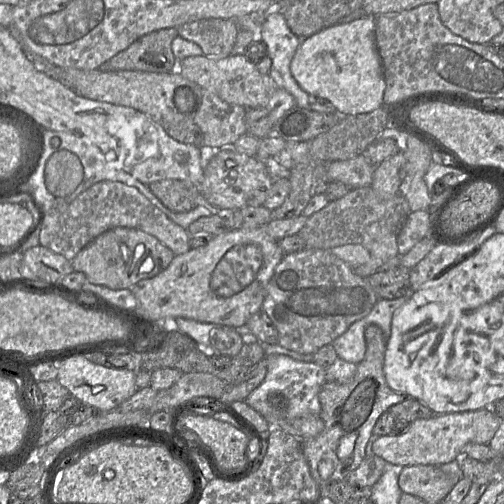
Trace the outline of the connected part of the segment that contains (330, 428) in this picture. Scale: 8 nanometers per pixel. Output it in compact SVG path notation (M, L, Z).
M370 324L365 329L365 340L365 357L357 364L353 378L345 383L325 382L319 391L323 431L314 438L300 440L311 476L319 488L347 481L347 476L367 457L366 447L379 417L406 398L404 394L392 390L386 382L383 366L388 339L382 329Z

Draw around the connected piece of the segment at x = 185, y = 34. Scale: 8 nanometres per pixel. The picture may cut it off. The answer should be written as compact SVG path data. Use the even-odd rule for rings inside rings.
M202 19L177 27L183 39L196 43L203 54L213 58L224 58L232 54L239 28L235 19Z

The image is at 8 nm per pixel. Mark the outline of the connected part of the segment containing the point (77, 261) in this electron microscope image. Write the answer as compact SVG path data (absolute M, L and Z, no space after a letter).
M111 228L87 244L72 259L74 271L82 272L88 282L111 289L133 287L166 269L175 254L156 237L136 228Z

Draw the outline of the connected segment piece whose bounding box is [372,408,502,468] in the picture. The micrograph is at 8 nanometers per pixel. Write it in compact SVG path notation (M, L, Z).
M485 408L436 414L411 422L408 430L402 434L377 437L372 444L372 453L400 468L414 465L442 465L461 458L461 451L468 443L488 445L501 421L502 419Z

